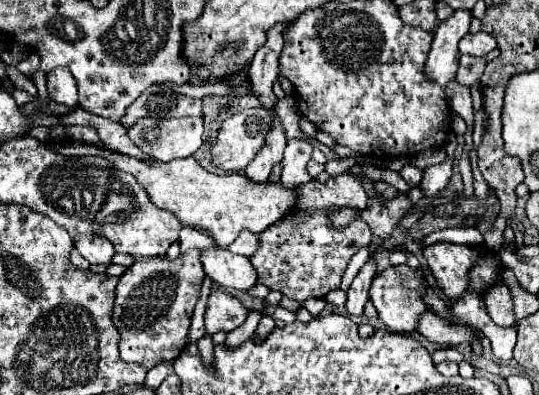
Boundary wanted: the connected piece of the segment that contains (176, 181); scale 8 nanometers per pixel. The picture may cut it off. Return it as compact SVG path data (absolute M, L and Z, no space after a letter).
M69 141L63 145L51 143L49 147L63 155L103 155L115 161L119 169L131 173L145 187L145 191L149 193L151 201L157 207L175 213L175 217L187 227L195 227L195 225L205 227L211 233L211 237L217 241L217 245L221 245L223 249L227 249L243 229L251 233L263 233L271 225L285 219L295 209L297 203L297 187L285 187L281 181L255 183L243 171L229 175L213 175L205 171L193 157L171 163L155 161L155 165L151 167L151 165L143 165L143 161L135 161L133 157L77 141Z

